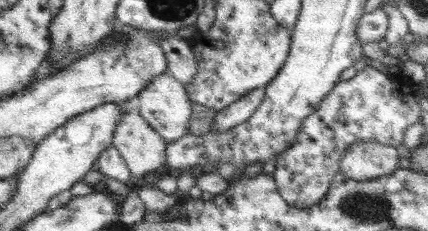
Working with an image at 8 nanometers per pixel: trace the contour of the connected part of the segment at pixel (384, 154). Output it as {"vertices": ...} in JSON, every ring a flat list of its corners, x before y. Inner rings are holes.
{"vertices":[[360,141,345,148,341,172,348,180,376,180,380,176,394,174,396,170,400,170,399,157,398,150,394,147]]}

